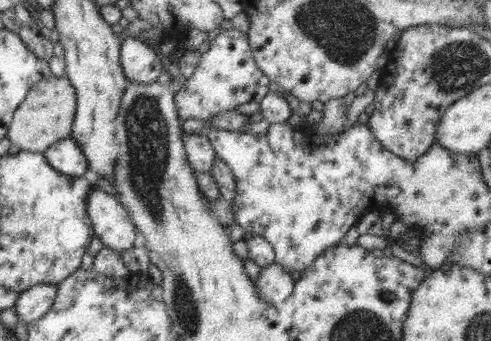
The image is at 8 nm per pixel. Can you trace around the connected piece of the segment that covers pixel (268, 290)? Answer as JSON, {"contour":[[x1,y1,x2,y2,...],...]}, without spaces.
{"contour":[[272,262,261,267,260,276,255,280,254,285,263,301,277,306,293,292,295,283,290,272]]}

